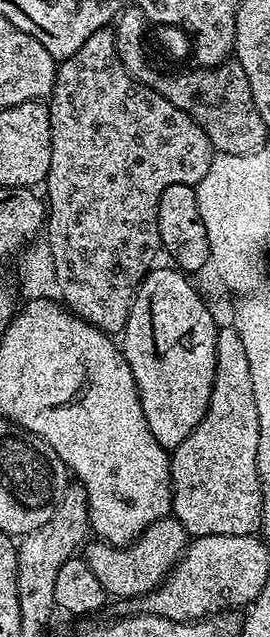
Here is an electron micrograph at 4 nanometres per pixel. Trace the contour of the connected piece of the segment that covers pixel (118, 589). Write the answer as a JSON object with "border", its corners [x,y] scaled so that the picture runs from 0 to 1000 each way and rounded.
{"border":[[[626,812],[544,827],[500,852],[467,859],[426,859],[419,852],[381,849],[330,851],[307,860],[304,876],[333,887],[333,893],[348,893],[363,912],[378,912],[389,936],[433,934],[444,940],[500,942],[604,915],[637,885],[663,881],[700,857],[704,841],[689,829],[648,812]]]}

